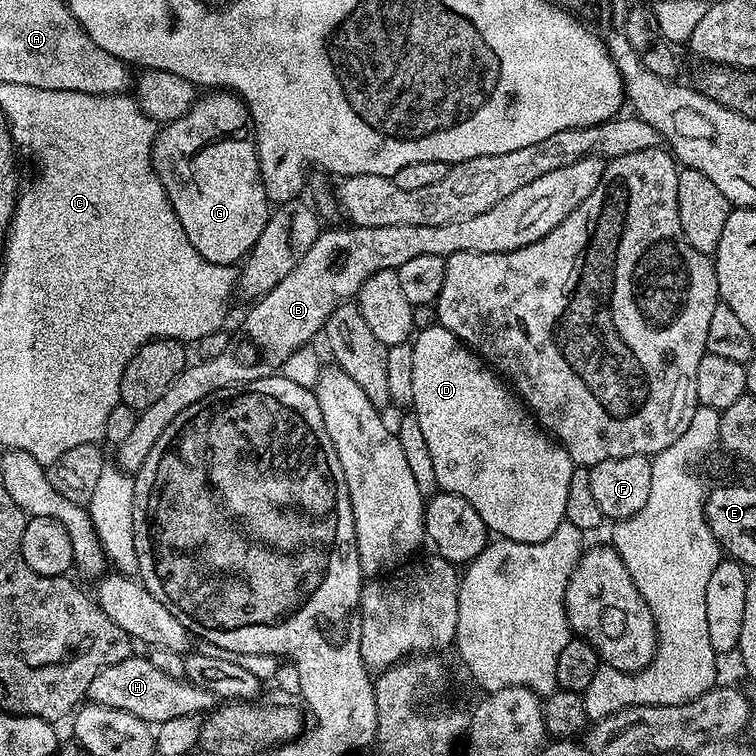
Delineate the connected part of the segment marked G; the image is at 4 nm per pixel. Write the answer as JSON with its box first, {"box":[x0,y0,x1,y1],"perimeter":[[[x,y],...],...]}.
{"box":[152,90,270,265],"perimeter":[[[223,90],[201,95],[192,103],[192,108],[182,114],[182,118],[163,125],[157,131],[152,144],[152,165],[166,190],[174,214],[178,214],[182,230],[186,230],[186,238],[190,238],[190,246],[194,246],[206,262],[239,265],[252,251],[254,242],[258,242],[258,234],[262,234],[270,215],[270,201],[260,173],[248,105],[239,96]]]}

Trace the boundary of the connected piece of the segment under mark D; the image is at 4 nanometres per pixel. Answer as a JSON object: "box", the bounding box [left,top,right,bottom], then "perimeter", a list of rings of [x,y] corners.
{"box":[411,324,574,542],"perimeter":[[[441,324],[430,326],[430,330],[419,330],[415,333],[411,345],[414,350],[414,398],[411,407],[414,409],[418,426],[422,426],[422,434],[426,437],[426,447],[434,461],[434,478],[437,485],[445,492],[466,498],[466,502],[470,502],[470,506],[478,510],[478,518],[486,522],[489,533],[514,542],[546,542],[546,538],[550,538],[550,534],[554,534],[554,530],[558,530],[558,526],[565,523],[566,494],[570,491],[570,478],[574,467],[570,454],[537,424],[535,416],[521,403],[517,393],[468,345],[450,334],[450,330],[446,330]]]}

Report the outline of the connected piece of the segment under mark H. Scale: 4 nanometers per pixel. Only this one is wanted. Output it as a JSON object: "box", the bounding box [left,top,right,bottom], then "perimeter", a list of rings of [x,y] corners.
{"box":[87,654,214,722],"perimeter":[[[134,654],[106,670],[98,670],[88,687],[87,699],[94,704],[110,706],[114,710],[126,710],[149,722],[169,720],[175,716],[204,714],[213,707],[214,697],[198,686],[183,679],[170,677],[148,661],[147,655]]]}

